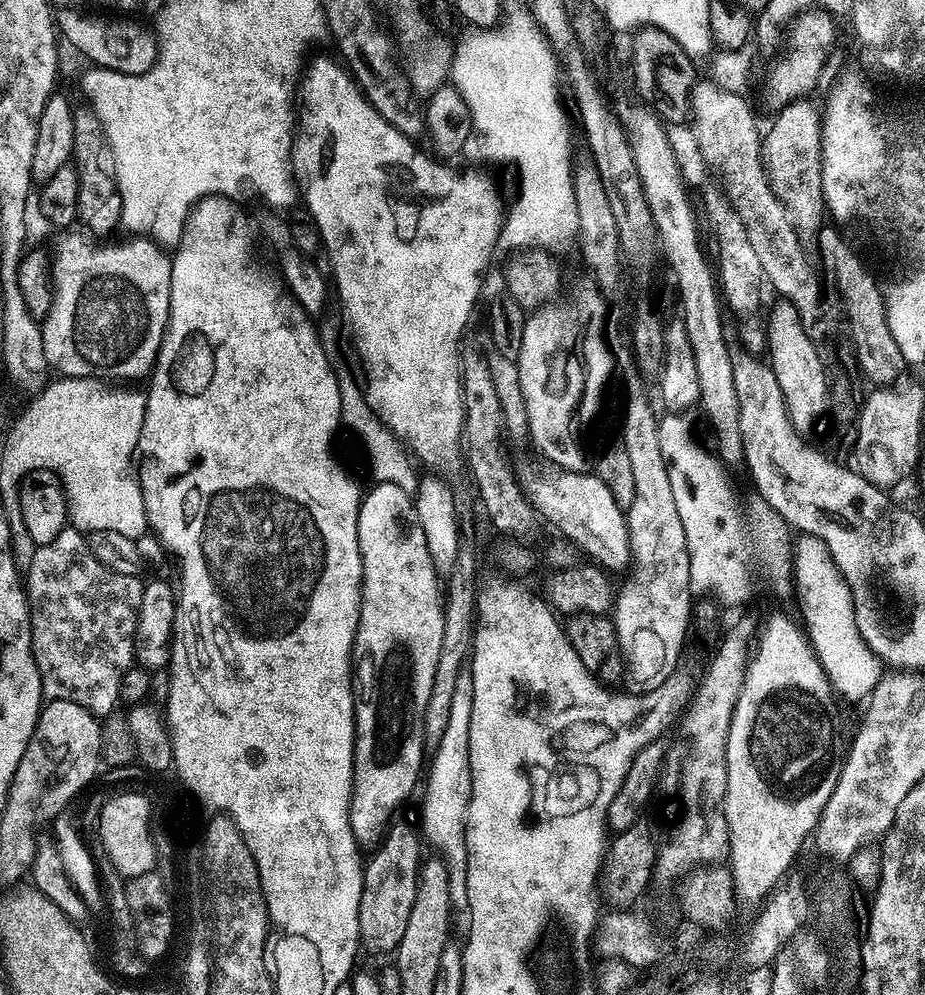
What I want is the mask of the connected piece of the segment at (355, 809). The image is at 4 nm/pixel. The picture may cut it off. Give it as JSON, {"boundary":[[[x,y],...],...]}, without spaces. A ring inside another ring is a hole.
{"boundary":[[[376,484],[372,486],[372,489],[367,489],[366,495],[360,501],[360,513],[358,514],[358,546],[360,547],[360,557],[362,558],[362,582],[360,583],[360,617],[358,618],[358,626],[356,627],[356,643],[354,645],[354,707],[356,710],[356,746],[352,749],[352,803],[348,805],[348,821],[352,827],[352,833],[356,839],[357,845],[365,846],[364,844],[372,844],[372,846],[379,845],[380,841],[384,839],[389,827],[392,815],[396,812],[396,807],[411,794],[416,788],[416,783],[421,783],[422,770],[420,774],[420,767],[422,769],[426,764],[426,751],[424,746],[423,736],[423,722],[424,722],[424,711],[426,710],[427,703],[430,702],[431,687],[434,686],[435,680],[435,668],[438,666],[439,652],[442,650],[443,640],[443,620],[444,620],[444,600],[442,599],[442,580],[438,575],[438,569],[436,564],[433,562],[430,556],[430,550],[428,549],[428,542],[424,537],[424,530],[422,528],[422,522],[418,518],[416,513],[416,506],[413,497],[406,490],[402,490],[398,486],[393,484]]]}

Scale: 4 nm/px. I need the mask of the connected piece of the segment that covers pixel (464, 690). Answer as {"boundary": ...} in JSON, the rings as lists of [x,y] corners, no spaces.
{"boundary":[[[461,676],[456,682],[456,690],[452,697],[448,728],[442,737],[442,742],[431,757],[426,774],[426,792],[422,806],[423,837],[440,852],[446,865],[450,908],[453,911],[467,911],[469,904],[468,878],[468,848],[465,845],[465,822],[468,804],[472,797],[472,770],[469,762],[469,728],[473,714],[474,680],[470,676]]]}

